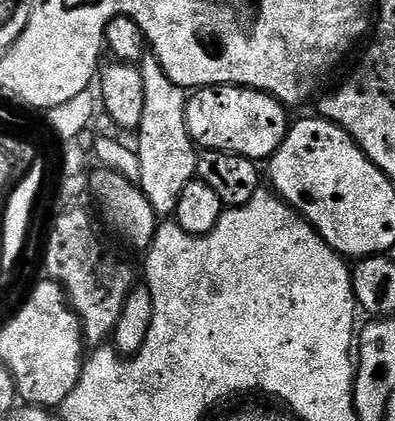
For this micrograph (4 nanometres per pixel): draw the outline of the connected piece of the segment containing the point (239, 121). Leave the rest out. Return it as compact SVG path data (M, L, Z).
M201 86L186 104L186 128L200 150L221 150L267 160L288 134L287 113L284 103L263 90L251 90L249 86Z

